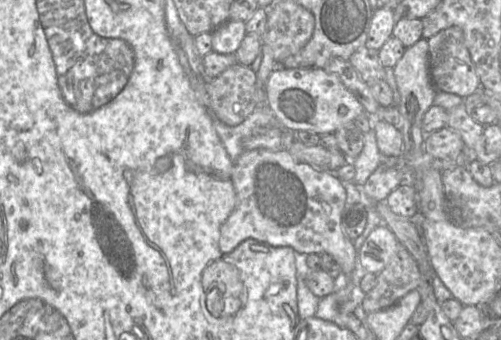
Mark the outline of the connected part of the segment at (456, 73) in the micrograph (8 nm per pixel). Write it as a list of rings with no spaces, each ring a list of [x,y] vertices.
[[[457,26],[449,27],[427,40],[429,47],[429,73],[437,91],[466,98],[481,87],[480,78],[476,73],[475,65],[466,46],[461,28]]]

